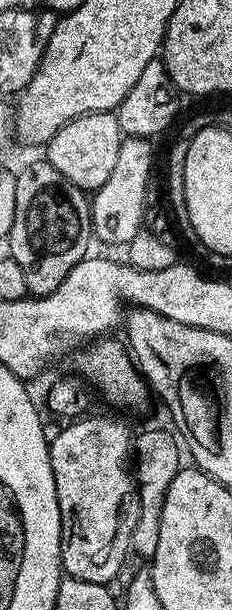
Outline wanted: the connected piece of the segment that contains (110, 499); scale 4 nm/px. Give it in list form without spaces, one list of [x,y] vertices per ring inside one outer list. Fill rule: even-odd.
[[[90,415],[63,425],[49,443],[57,505],[61,513],[61,561],[64,572],[72,579],[110,584],[111,579],[118,577],[129,556],[133,525],[137,525],[139,516],[139,492],[128,467],[133,451],[133,431],[111,415]]]

